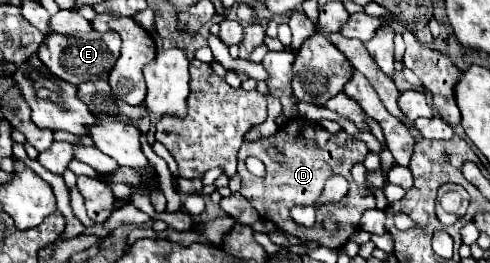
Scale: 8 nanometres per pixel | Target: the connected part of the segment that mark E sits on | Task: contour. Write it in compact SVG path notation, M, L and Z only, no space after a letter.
M91 30L87 34L49 34L45 36L43 44L37 50L37 58L47 66L51 74L55 74L61 80L67 80L71 84L79 84L81 78L89 76L99 76L107 78L115 60L119 58L119 48L121 48L121 38L115 32L97 32Z

